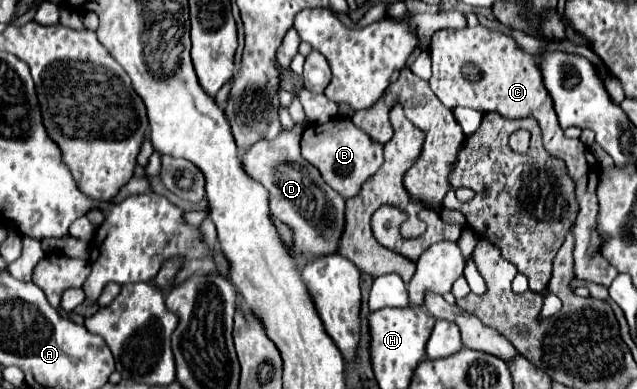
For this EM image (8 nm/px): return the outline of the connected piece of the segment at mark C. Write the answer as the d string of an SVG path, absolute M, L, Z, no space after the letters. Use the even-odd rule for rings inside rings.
M477 25L473 29L441 29L431 39L431 59L433 59L433 75L429 79L433 93L439 97L439 101L445 107L471 107L479 111L497 111L503 117L509 119L521 119L521 117L535 117L543 131L543 147L553 155L565 161L569 175L573 177L577 185L577 201L581 205L573 233L575 233L575 275L579 281L591 281L603 287L609 287L611 281L617 277L617 269L601 255L601 251L595 251L589 257L589 243L591 233L599 231L597 225L597 183L599 183L599 163L591 155L591 165L587 161L589 149L579 139L567 139L563 135L563 129L557 121L557 113L553 109L553 99L549 91L543 85L543 75L539 67L539 57L525 53L519 43L495 29L487 29L483 25ZM465 61L473 61L481 67L483 79L477 83L465 81L461 77L461 65ZM591 171L591 179L589 179Z

